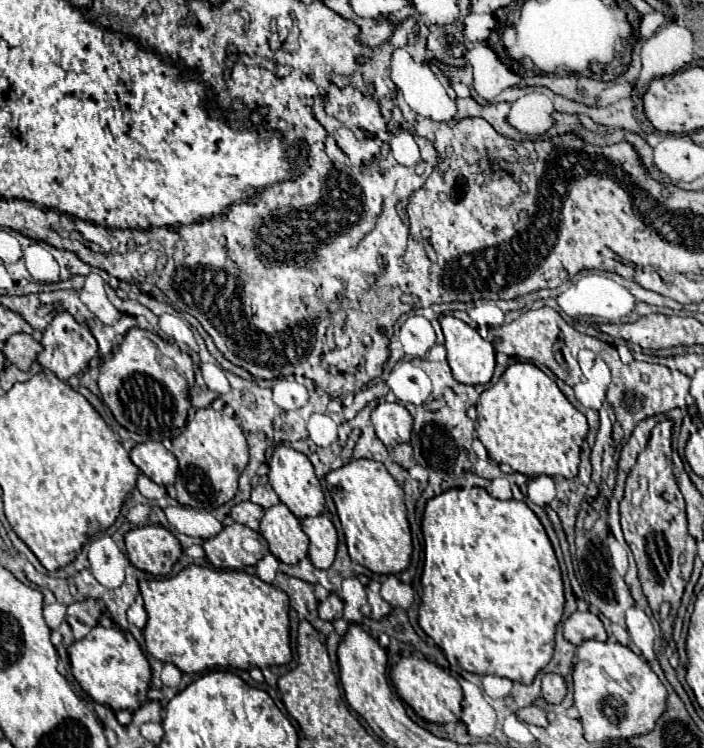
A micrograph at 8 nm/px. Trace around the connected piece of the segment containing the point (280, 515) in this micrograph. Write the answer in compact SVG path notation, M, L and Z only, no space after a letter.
M286 504L270 506L262 520L260 532L268 542L270 552L286 564L296 564L308 554L308 536L304 534L300 520L288 510Z

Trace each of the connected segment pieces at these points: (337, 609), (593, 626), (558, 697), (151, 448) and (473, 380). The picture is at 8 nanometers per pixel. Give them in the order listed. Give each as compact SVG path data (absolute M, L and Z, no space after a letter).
M330 594L324 602L318 604L318 616L320 616L322 620L334 622L334 620L342 618L342 608L344 608L344 604L342 604L342 600L338 598L338 594Z
M574 612L566 622L564 622L564 638L572 644L582 644L584 640L600 640L604 642L606 630L600 622L600 618L592 612Z
M544 674L542 678L542 698L550 704L560 704L566 696L566 680L560 674Z
M162 442L136 444L130 452L130 460L140 468L142 474L146 474L158 486L174 484L178 460L170 450L164 448Z
M444 316L440 324L454 378L472 386L488 384L494 374L494 346L484 340L478 330L454 316Z

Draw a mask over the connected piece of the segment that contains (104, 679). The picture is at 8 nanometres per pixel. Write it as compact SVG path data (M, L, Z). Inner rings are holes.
M98 624L88 632L88 636L68 646L68 656L74 678L96 702L110 706L114 712L136 710L146 702L150 688L150 664L130 632Z

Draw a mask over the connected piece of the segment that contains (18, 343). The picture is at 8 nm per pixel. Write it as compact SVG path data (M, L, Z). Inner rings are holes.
M24 332L12 334L4 344L4 356L20 370L28 370L40 352L42 352L42 344Z

